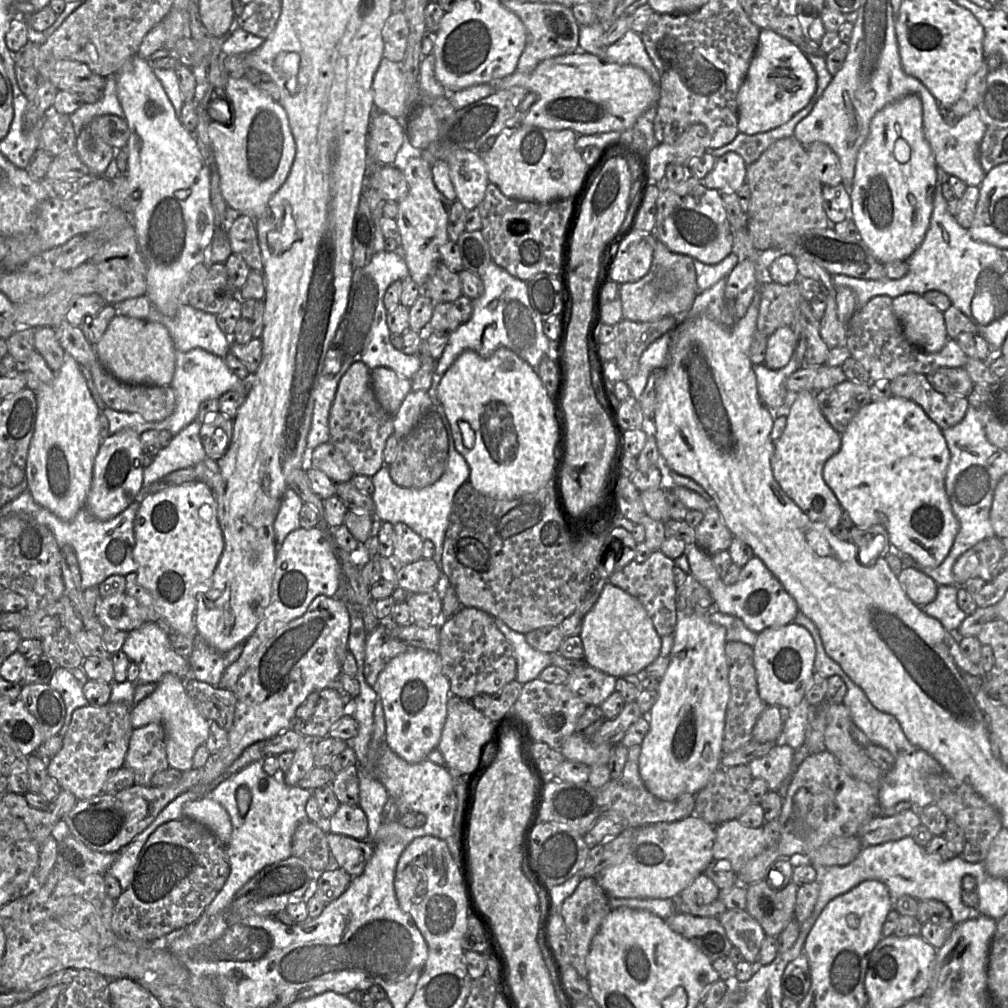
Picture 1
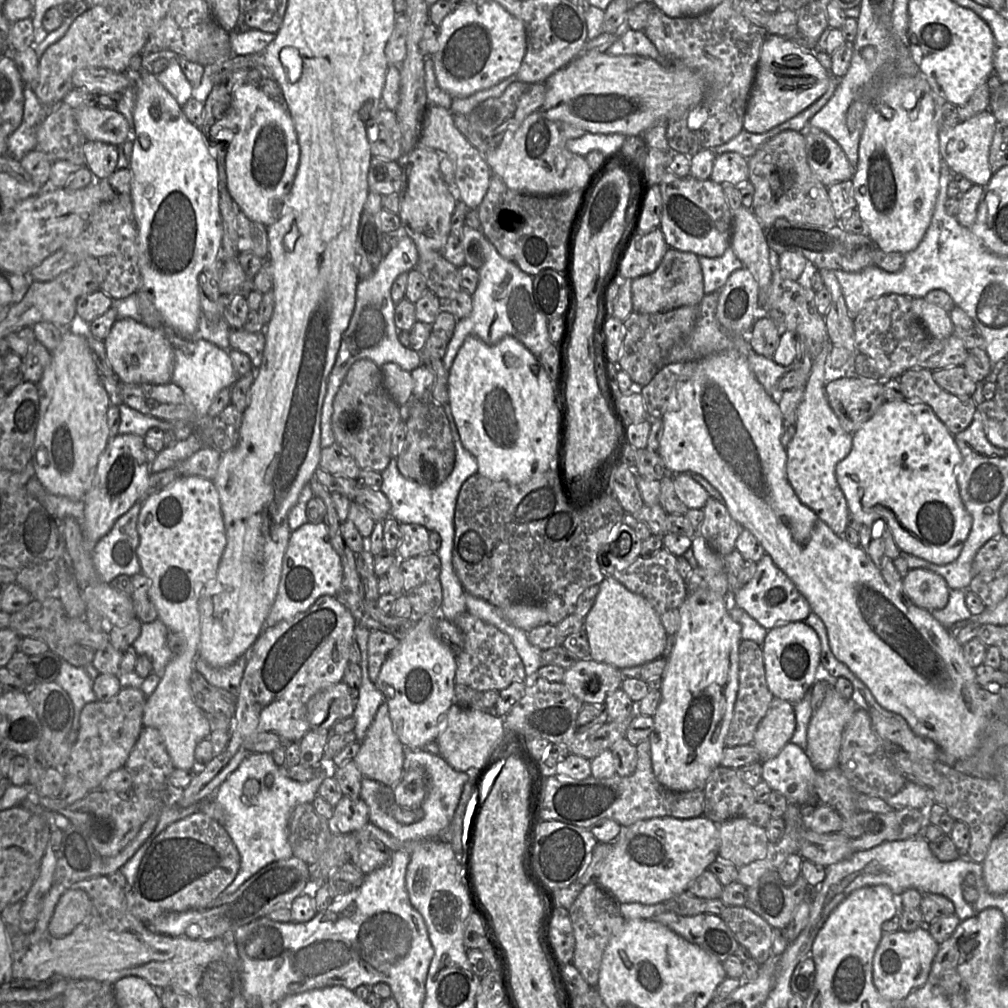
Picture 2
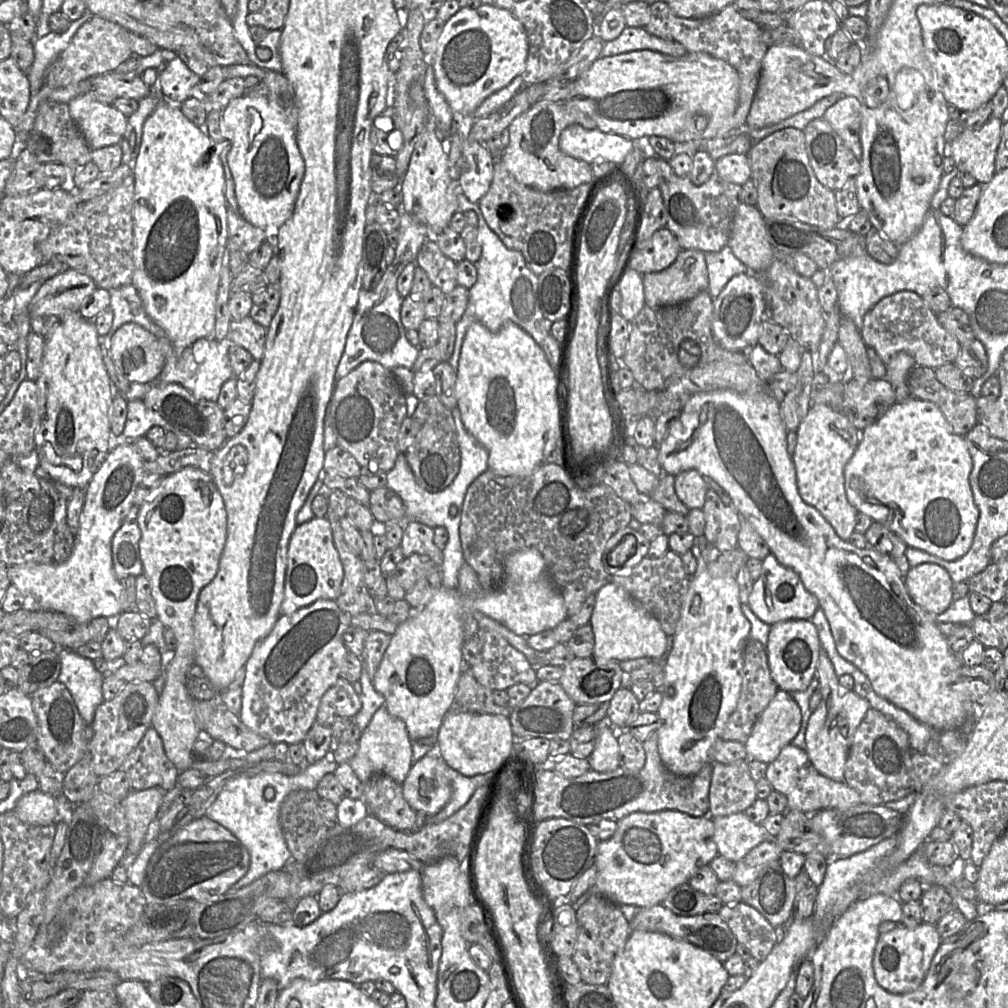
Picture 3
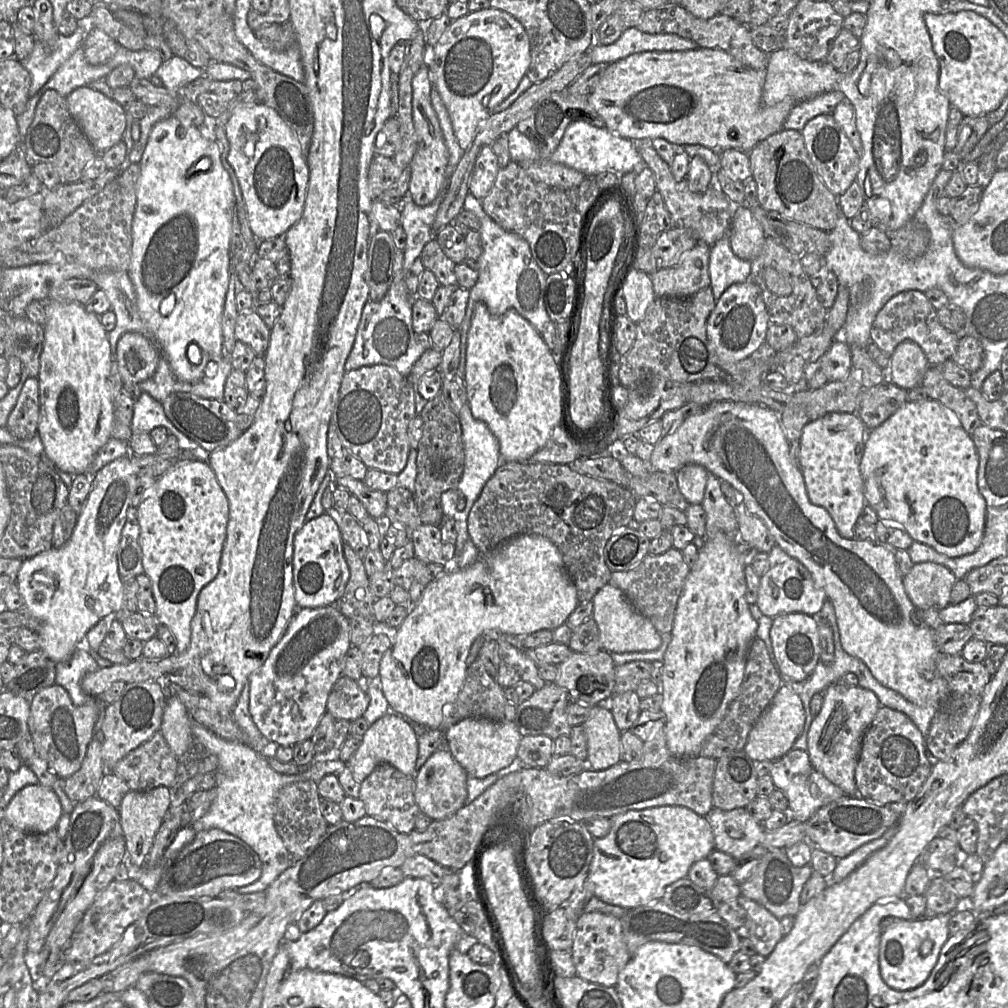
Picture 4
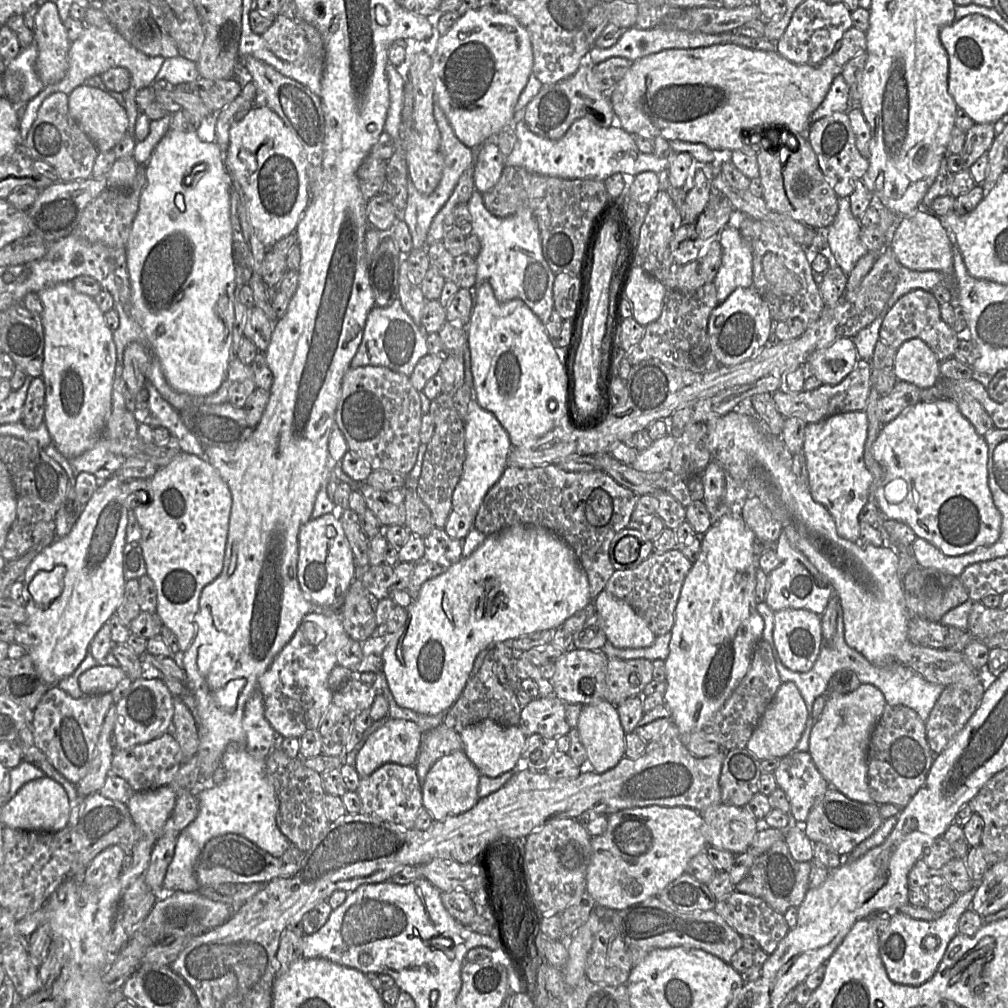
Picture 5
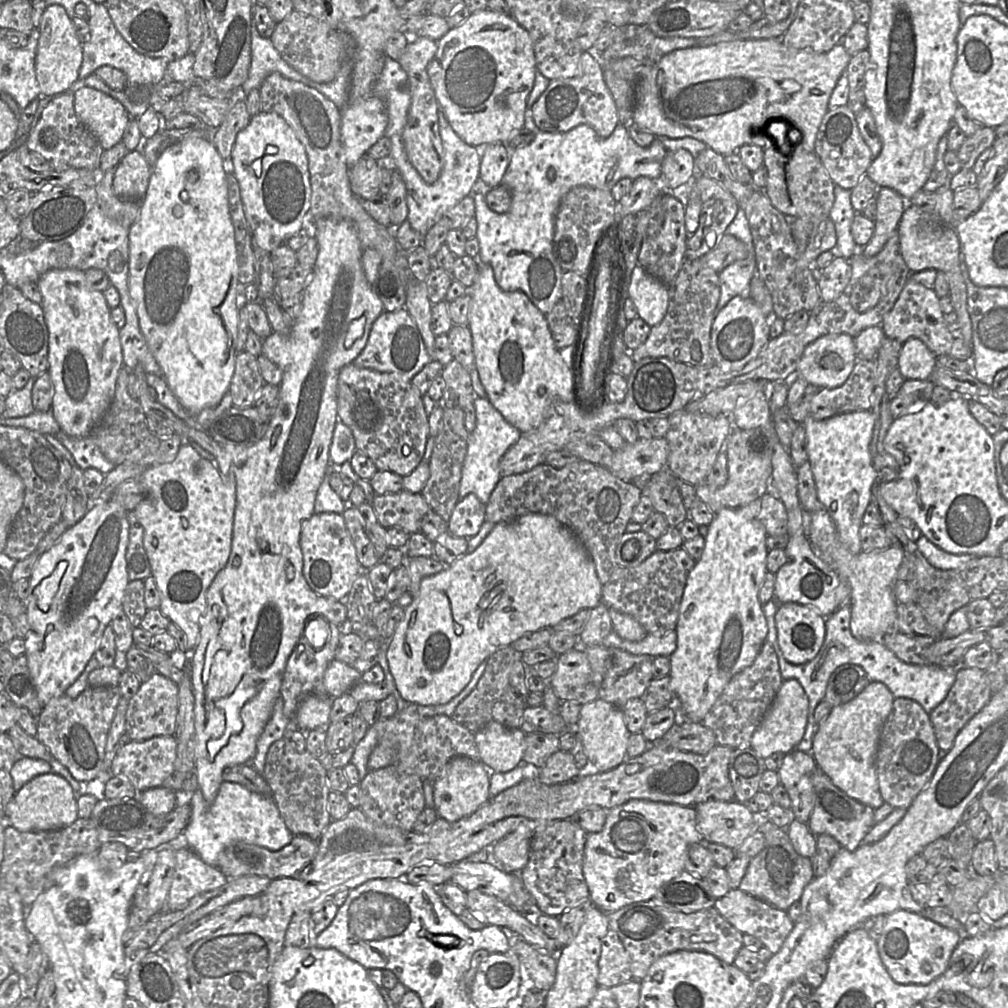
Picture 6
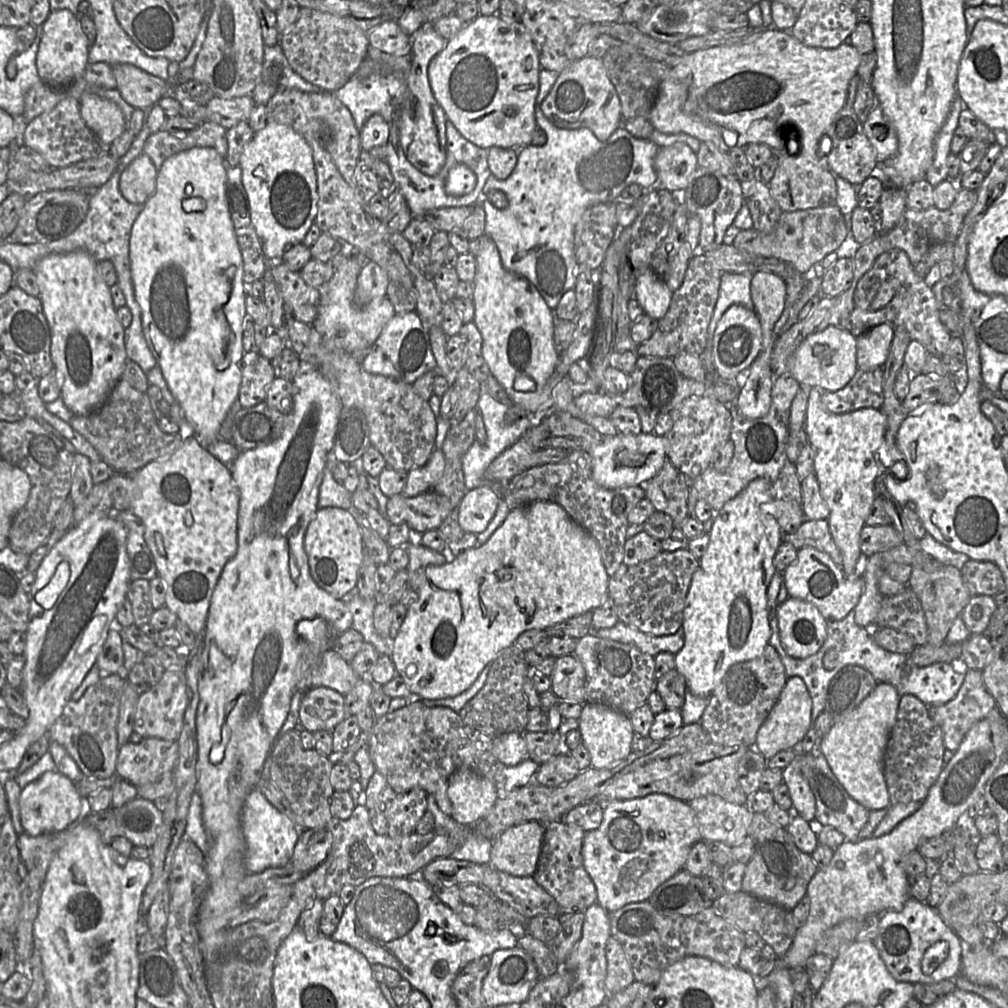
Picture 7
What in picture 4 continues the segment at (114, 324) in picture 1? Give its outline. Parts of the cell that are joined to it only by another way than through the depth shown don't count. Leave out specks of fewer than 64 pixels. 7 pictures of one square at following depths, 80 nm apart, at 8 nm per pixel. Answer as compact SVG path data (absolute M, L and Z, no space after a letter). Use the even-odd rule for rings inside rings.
M125 332L116 345L116 360L123 383L139 386L154 374L159 355L142 334Z

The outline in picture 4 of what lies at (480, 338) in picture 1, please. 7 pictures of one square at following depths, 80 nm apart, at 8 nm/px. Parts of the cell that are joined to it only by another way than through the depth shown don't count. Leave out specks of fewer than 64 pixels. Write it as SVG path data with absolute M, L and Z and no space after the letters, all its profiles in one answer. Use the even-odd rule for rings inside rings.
M468 193L464 209L473 212L480 222L480 233L483 251L477 260L479 276L476 284L469 290L469 300L463 322L456 329L460 334L460 357L464 357L467 348L467 336L475 304L483 301L493 315L502 315L509 309L516 310L528 320L540 333L550 317L544 303L544 292L547 275L534 260L528 242L516 233L499 226L483 209L481 200Z

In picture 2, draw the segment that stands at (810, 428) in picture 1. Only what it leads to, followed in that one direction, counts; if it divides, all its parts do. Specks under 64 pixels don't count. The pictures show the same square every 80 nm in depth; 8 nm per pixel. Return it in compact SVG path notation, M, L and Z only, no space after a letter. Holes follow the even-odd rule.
M828 338L828 344L813 361L803 399L797 408L795 434L786 448L786 473L801 503L809 507L836 535L840 535L848 527L850 512L837 482L835 468L850 453L853 437L841 427L824 391L825 364L831 346Z

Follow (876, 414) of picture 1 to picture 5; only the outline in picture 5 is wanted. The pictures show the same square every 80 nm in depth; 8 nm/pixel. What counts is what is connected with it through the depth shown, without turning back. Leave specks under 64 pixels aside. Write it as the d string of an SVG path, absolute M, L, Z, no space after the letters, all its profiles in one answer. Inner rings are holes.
M941 399L935 402L918 402L908 407L894 420L882 426L872 445L872 455L884 471L883 479L875 491L875 503L884 519L907 524L918 538L927 540L947 556L970 553L979 547L992 545L999 539L1002 517L993 502L988 485L988 445L983 436L979 435L973 425L961 414L953 401Z

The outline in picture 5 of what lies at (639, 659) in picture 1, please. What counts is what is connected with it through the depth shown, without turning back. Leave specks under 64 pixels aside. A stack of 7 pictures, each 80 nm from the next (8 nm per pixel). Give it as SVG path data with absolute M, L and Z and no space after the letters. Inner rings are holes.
M603 589L595 601L595 611L602 620L602 627L609 641L617 648L649 647L655 634L646 621L625 601Z

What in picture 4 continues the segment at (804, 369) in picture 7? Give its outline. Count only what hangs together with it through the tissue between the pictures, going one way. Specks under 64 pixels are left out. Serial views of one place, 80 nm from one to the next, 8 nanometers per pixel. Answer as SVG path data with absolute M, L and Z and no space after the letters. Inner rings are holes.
M837 337L815 366L825 374L828 382L845 378L852 367L850 345Z

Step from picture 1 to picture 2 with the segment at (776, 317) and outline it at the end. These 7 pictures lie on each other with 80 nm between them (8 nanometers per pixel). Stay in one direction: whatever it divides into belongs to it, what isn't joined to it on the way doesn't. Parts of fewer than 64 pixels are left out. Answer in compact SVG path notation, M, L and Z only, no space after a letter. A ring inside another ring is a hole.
M770 317L757 318L749 334L751 349L761 356L772 358L783 331Z

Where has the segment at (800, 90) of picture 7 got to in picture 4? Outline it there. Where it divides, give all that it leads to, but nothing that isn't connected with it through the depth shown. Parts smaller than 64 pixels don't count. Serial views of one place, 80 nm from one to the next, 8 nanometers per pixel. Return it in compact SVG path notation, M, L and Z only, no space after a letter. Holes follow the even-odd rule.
M697 48L690 51L646 51L632 54L624 59L608 64L601 80L587 99L589 104L604 120L607 130L617 136L634 141L635 143L650 141L654 138L663 138L675 145L700 144L717 151L734 148L750 152L760 141L783 130L783 124L786 118L791 109L796 105L795 101L782 101L770 107L762 104L765 71L766 70L754 70L746 67L730 54L715 48Z

